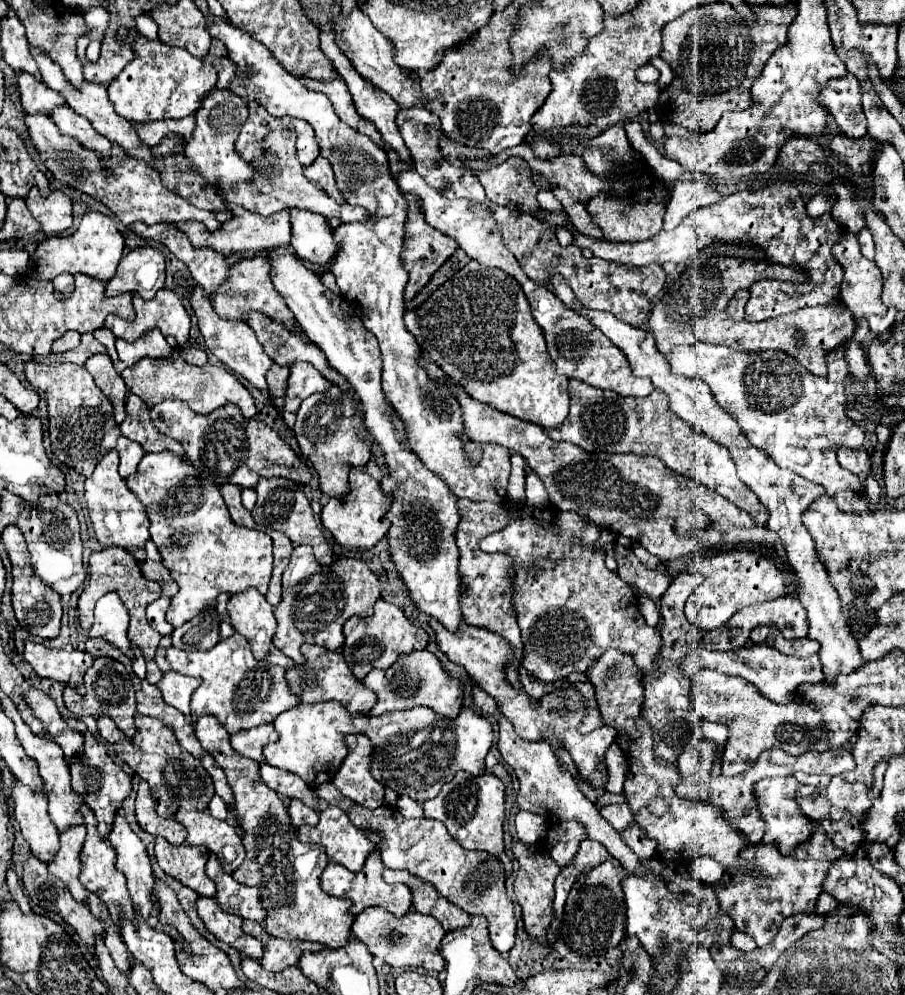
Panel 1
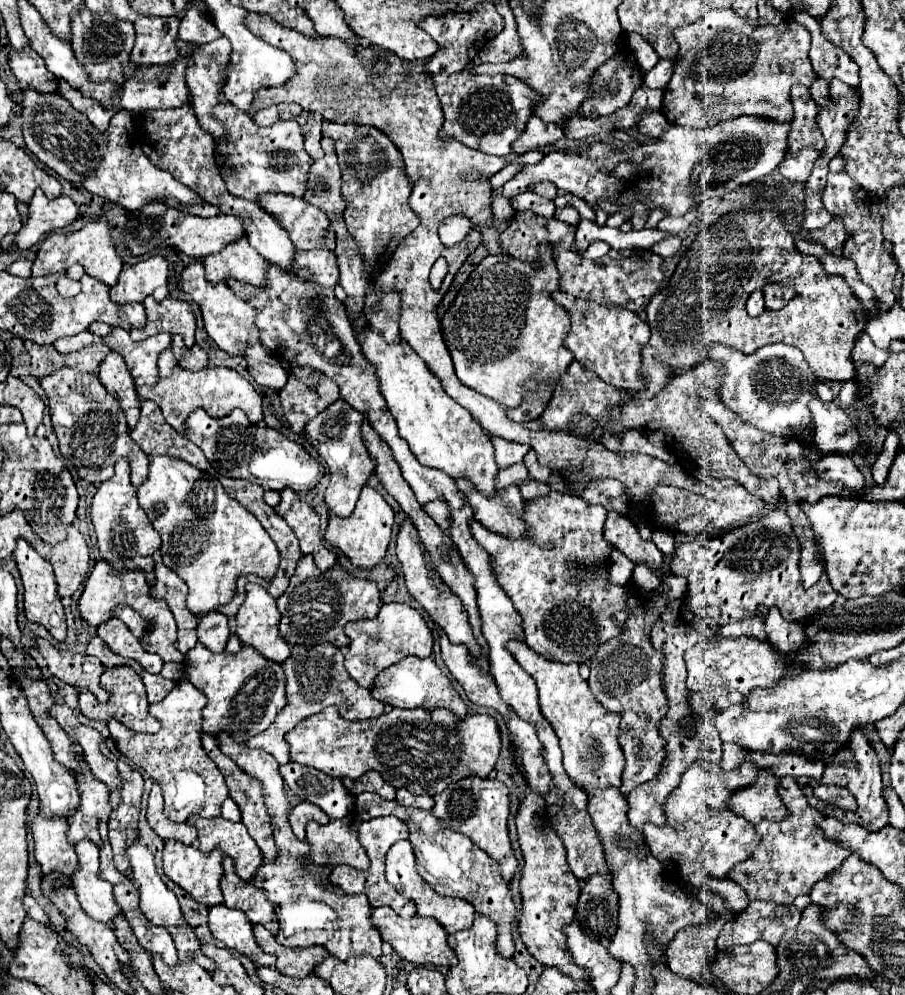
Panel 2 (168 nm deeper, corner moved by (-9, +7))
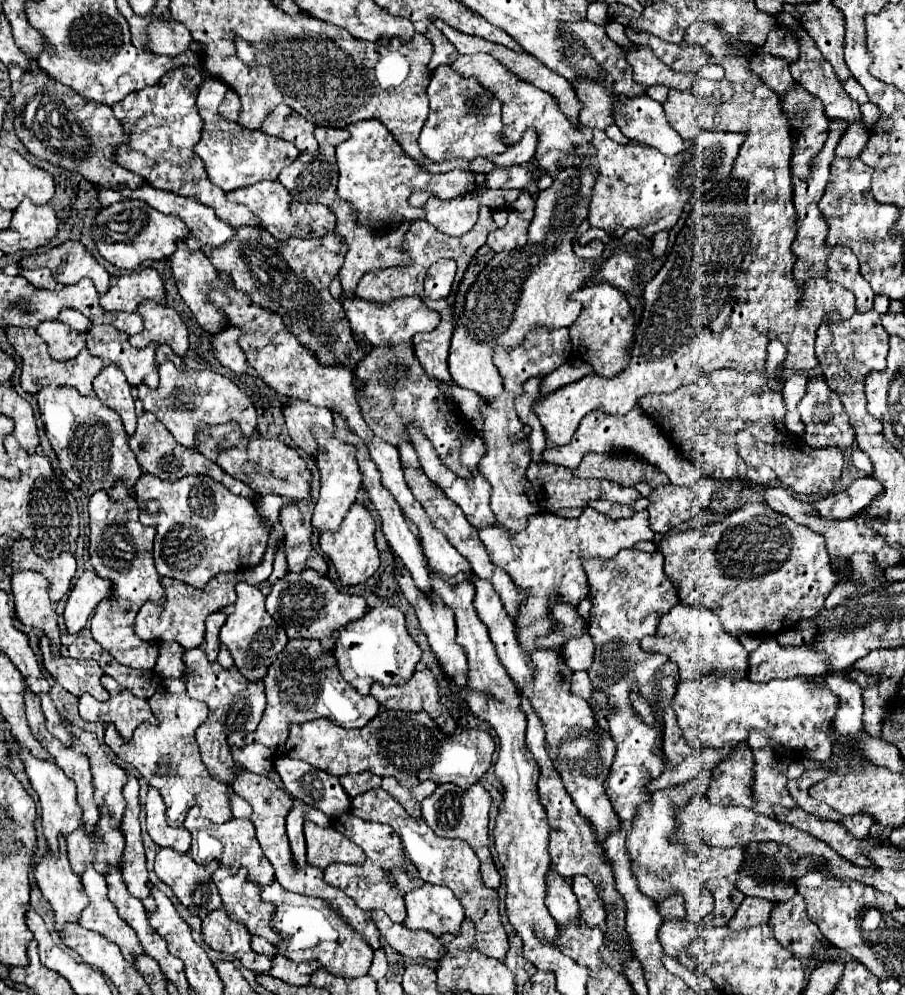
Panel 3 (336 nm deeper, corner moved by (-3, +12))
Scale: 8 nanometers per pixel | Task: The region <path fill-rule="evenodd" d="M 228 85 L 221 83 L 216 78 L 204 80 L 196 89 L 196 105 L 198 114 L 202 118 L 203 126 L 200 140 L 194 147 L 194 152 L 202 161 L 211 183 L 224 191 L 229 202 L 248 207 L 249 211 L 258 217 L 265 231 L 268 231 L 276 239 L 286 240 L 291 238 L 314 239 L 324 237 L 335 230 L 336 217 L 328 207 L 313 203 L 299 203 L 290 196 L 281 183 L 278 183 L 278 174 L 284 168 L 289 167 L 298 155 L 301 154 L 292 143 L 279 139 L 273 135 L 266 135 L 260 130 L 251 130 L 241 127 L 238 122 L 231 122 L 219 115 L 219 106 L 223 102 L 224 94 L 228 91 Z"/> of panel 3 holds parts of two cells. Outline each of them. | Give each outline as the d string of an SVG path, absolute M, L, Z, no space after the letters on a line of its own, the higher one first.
M210 78L204 80L195 91L198 114L202 118L203 126L194 152L204 162L208 179L224 192L235 191L263 180L277 181L280 171L297 159L301 154L300 150L284 139L266 135L260 130L241 127L238 122L231 122L219 115L220 103L228 89L228 85L216 78Z
M263 180L263 182L254 183L248 187L225 192L225 194L229 202L236 202L248 207L249 211L258 217L263 229L276 239L314 239L324 237L330 231L335 230L336 217L328 207L295 201L288 190L278 181Z

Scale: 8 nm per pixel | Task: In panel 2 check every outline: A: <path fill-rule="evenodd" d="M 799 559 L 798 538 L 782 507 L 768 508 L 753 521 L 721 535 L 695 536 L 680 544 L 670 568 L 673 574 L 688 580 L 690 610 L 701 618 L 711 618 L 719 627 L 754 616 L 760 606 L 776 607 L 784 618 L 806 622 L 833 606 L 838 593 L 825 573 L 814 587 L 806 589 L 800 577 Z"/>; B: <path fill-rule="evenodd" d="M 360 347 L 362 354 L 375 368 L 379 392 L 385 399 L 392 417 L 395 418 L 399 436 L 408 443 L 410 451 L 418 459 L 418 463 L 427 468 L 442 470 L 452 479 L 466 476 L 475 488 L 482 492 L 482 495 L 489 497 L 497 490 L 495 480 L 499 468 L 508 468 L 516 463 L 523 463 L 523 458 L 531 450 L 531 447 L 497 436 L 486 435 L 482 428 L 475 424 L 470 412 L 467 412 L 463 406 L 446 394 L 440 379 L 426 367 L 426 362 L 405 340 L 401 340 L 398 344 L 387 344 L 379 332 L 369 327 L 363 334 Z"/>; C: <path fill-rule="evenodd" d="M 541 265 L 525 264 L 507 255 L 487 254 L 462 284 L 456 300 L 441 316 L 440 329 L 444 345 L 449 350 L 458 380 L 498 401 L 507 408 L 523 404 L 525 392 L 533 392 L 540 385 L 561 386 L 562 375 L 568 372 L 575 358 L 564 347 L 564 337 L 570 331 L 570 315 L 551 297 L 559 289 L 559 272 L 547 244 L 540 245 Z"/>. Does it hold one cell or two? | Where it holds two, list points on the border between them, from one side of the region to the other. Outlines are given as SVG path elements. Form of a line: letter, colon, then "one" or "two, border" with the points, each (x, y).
A: one
B: two, border (489, 435), (488, 437), (494, 449), (494, 461), (499, 467)
C: one

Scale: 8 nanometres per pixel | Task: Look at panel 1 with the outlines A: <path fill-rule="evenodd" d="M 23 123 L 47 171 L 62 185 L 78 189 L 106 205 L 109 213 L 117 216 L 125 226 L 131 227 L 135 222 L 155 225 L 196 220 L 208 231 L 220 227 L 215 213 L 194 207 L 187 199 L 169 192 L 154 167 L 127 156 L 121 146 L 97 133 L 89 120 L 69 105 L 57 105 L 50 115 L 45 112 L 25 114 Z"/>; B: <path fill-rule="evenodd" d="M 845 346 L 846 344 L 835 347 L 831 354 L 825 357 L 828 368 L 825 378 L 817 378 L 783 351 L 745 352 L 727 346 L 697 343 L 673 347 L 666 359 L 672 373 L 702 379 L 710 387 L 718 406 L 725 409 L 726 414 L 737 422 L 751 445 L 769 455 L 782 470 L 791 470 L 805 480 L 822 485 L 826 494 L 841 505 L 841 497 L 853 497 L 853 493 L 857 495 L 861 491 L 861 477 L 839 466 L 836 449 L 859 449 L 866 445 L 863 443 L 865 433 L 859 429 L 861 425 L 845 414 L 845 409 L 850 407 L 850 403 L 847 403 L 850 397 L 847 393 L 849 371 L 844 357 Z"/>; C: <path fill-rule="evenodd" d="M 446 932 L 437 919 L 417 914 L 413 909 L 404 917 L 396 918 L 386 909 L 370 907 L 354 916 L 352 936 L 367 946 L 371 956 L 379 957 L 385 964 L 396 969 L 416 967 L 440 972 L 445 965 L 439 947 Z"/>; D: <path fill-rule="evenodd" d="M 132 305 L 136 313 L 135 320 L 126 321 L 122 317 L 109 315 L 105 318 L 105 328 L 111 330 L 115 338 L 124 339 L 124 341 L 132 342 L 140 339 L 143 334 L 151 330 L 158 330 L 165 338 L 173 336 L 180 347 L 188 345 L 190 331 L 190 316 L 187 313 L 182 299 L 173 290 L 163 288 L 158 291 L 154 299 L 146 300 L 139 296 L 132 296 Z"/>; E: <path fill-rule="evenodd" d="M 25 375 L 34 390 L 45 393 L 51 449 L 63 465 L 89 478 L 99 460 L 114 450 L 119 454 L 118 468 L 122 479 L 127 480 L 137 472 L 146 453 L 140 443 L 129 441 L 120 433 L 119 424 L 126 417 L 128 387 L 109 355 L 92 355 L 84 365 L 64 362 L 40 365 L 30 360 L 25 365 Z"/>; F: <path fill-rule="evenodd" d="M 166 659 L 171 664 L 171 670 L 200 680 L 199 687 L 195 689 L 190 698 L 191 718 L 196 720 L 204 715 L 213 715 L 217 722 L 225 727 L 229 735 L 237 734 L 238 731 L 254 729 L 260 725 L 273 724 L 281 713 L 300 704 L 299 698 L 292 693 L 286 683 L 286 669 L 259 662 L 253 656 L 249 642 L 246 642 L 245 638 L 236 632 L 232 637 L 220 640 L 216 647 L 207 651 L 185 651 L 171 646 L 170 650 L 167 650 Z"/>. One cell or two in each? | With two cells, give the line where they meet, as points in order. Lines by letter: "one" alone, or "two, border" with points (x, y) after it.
A: two, border (50, 115), (50, 119), (65, 134), (96, 151), (103, 161), (109, 155), (112, 144)
B: one
C: one
D: one
E: two, border (84, 365), (96, 386), (111, 403), (112, 415), (118, 424)
F: one

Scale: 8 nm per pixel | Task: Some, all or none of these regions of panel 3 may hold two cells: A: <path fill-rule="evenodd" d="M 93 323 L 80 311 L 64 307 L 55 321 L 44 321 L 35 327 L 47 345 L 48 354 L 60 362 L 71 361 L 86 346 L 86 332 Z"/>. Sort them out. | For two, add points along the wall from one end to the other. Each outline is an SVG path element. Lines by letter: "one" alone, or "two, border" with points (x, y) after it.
A: two, border (55, 321), (60, 320), (75, 330), (85, 332)

